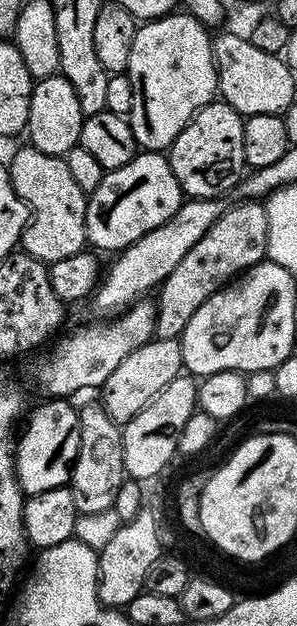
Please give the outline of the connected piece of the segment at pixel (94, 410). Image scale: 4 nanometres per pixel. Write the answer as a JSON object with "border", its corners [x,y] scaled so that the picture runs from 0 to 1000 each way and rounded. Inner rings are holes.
{"border":[[[313,642],[313,645],[269,647],[259,684],[266,685],[266,719],[259,720],[259,733],[246,738],[239,756],[239,778],[253,808],[263,819],[333,821],[333,815],[360,815],[380,808],[401,776],[428,765],[421,740],[414,738],[411,679],[391,677],[360,661],[354,650],[333,642]]]}

